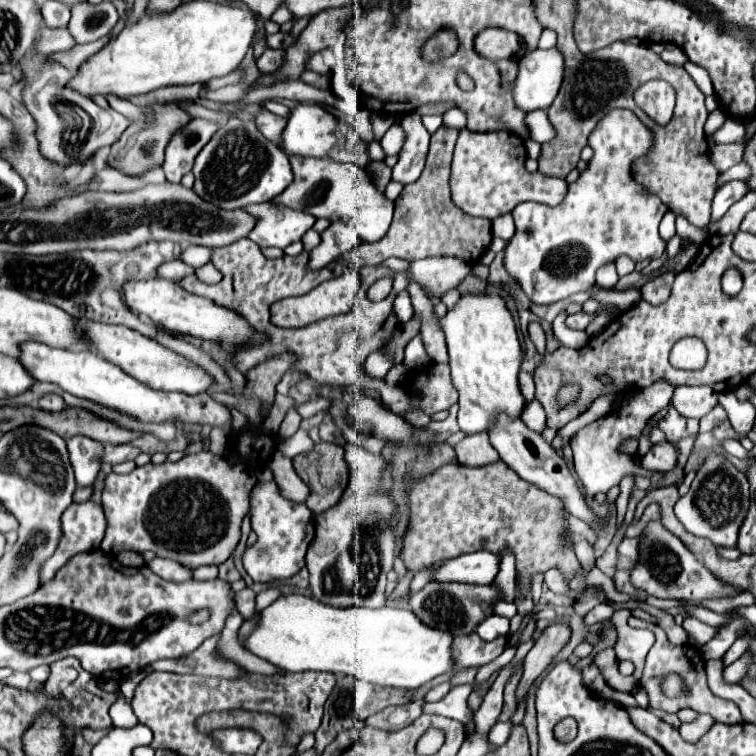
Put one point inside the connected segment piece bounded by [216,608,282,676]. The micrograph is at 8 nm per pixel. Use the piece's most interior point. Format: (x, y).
(227, 646)

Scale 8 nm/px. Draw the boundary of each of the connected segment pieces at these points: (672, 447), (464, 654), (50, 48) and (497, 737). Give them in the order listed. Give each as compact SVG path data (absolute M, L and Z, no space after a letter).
M664 440L664 442L654 444L642 456L642 466L646 470L654 470L654 472L670 472L670 470L676 468L678 456L680 456L680 450L676 448L676 444Z
M478 634L454 638L454 666L470 668L484 666L498 658L506 646L506 638L496 638L492 642L484 642Z
M44 28L36 40L36 50L40 54L52 54L52 52L60 52L60 50L68 50L72 48L76 42L70 36L68 30L50 30Z
M496 722L492 728L490 728L490 742L492 744L504 744L510 736L510 728L512 728L512 722Z

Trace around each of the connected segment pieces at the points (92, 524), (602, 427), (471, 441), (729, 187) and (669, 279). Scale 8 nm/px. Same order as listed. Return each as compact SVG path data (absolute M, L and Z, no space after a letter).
M94 502L70 504L62 514L62 538L50 560L42 566L42 584L54 578L54 574L76 554L94 552L100 548L106 532L104 508Z
M658 380L648 388L642 388L630 396L624 398L624 404L620 408L620 412L616 414L606 414L602 418L598 418L596 422L588 424L586 428L578 430L572 440L570 440L570 448L574 452L574 470L578 474L578 480L582 484L584 496L592 498L598 492L608 492L612 486L618 486L620 480L626 474L636 474L638 466L634 464L634 460L630 456L624 456L618 452L618 446L622 444L622 440L634 436L638 438L646 426L646 418L658 414L660 410L668 408L672 396L674 396L674 384L670 384L668 380Z
M478 432L478 434L466 436L464 440L460 440L460 442L454 446L454 450L456 450L458 462L462 462L462 464L466 464L466 466L492 464L492 462L496 462L496 460L500 458L498 452L490 446L486 432Z
M738 180L726 182L722 188L718 188L718 192L716 192L716 196L714 196L714 204L712 204L710 223L720 220L720 218L726 214L726 210L728 210L734 202L738 202L746 192L748 192L746 184L744 184L744 182L738 182Z
M666 272L666 274L650 280L648 284L644 284L640 288L642 300L646 300L650 304L662 304L670 296L672 282L674 282L674 272Z

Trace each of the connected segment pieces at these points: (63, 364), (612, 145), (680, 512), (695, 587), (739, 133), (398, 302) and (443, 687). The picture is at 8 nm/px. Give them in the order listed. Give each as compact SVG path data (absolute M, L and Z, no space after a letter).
M22 344L22 356L18 356L18 360L38 382L58 384L62 390L74 396L88 398L98 404L106 404L110 408L116 408L144 422L180 420L180 422L198 422L198 424L210 424L210 426L232 424L230 412L222 404L214 402L208 394L188 396L178 392L152 390L92 350L64 350L64 348L50 348L46 344Z
M612 110L592 130L588 146L594 150L594 156L588 162L588 168L580 172L580 178L568 186L568 194L558 208L550 208L536 202L524 202L512 210L516 234L504 250L504 266L520 282L522 290L526 292L532 304L550 306L576 292L590 290L594 286L596 270L622 254L632 258L634 262L642 262L648 258L660 258L666 252L666 242L660 238L658 226L668 208L666 204L662 204L658 196L650 194L644 186L636 184L630 172L632 162L644 156L652 146L650 130L630 110Z
M718 454L708 458L704 468L696 474L688 494L676 502L674 514L690 534L708 538L716 546L734 548L738 540L738 528L746 518L748 506L750 506L750 492L746 476L740 470L736 470L726 460L726 456Z
M658 520L648 522L638 544L638 562L630 572L630 582L634 588L644 590L648 596L656 598L684 598L684 600L702 600L702 598L722 598L736 596L740 590L722 584L712 572L708 572L702 562Z
M726 118L726 122L708 136L708 146L726 144L726 142L744 142L744 124L736 118Z
M398 292L398 296L394 298L394 314L398 316L400 324L406 324L414 316L414 308L408 292Z
M438 684L438 686L434 686L426 696L424 696L424 700L426 702L436 702L436 700L442 700L448 692L450 692L450 684Z

